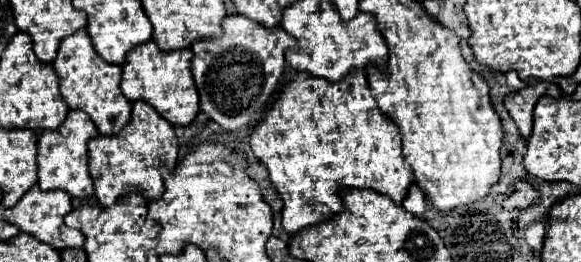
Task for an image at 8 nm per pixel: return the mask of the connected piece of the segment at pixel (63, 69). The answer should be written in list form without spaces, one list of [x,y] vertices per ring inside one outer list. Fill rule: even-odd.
[[[81,29],[81,31],[77,31],[61,41],[57,57],[53,61],[53,67],[57,69],[57,75],[61,77],[61,95],[67,101],[67,105],[71,109],[81,109],[81,111],[89,113],[89,117],[97,125],[99,133],[113,135],[129,123],[131,103],[119,89],[121,67],[107,63],[93,49],[93,43],[91,43],[87,29]]]

